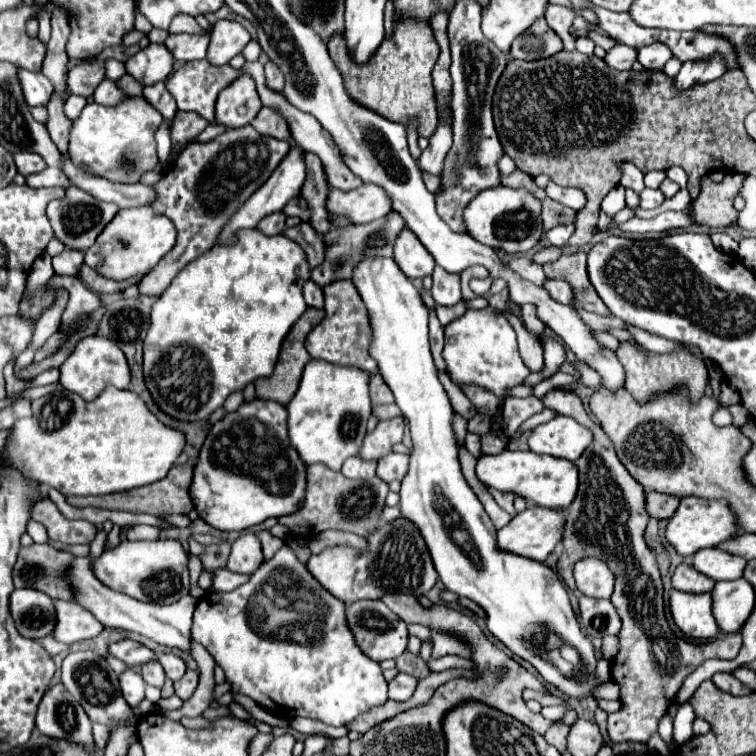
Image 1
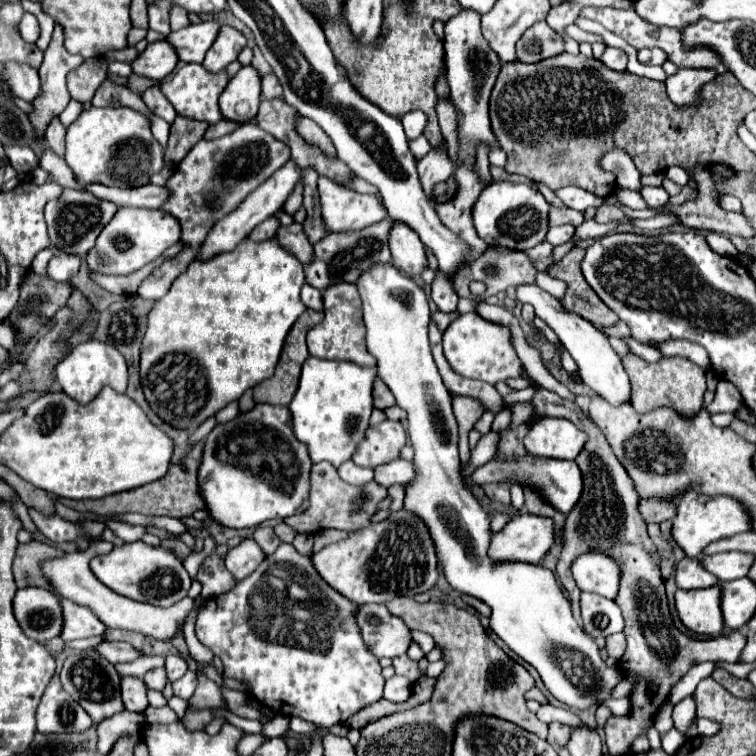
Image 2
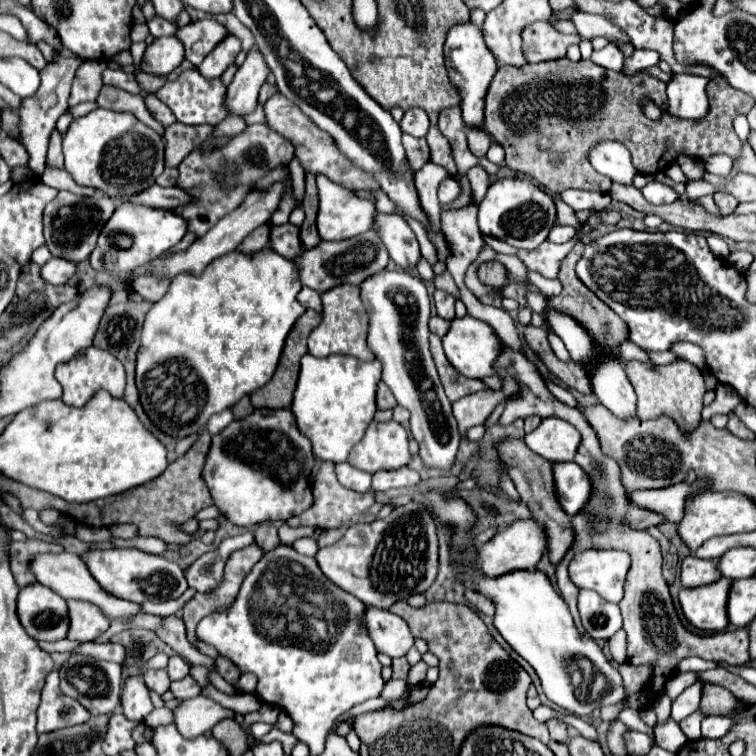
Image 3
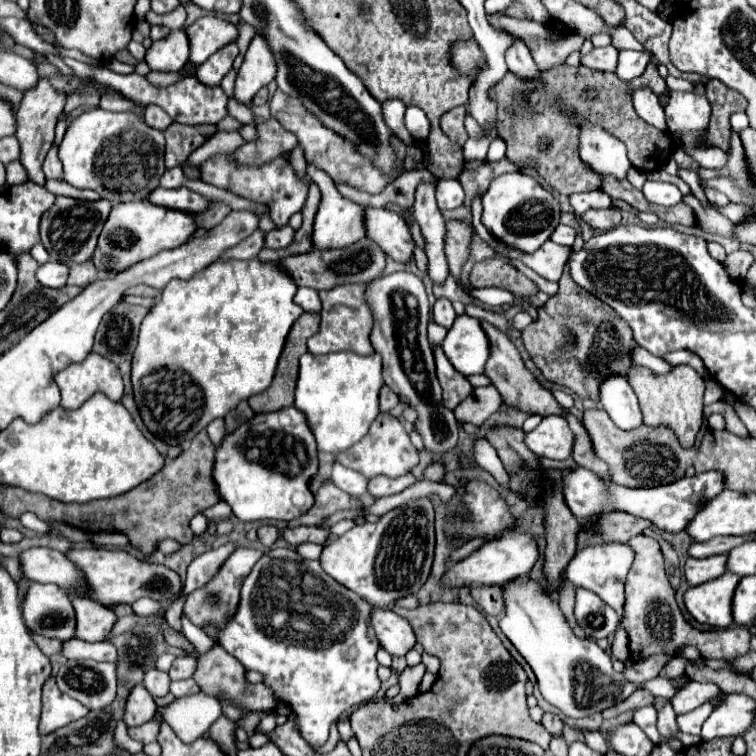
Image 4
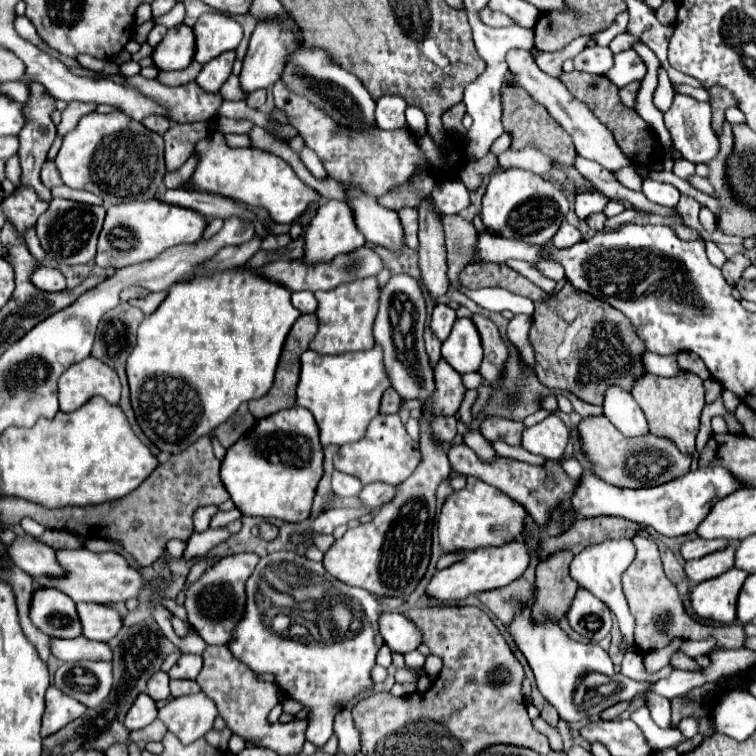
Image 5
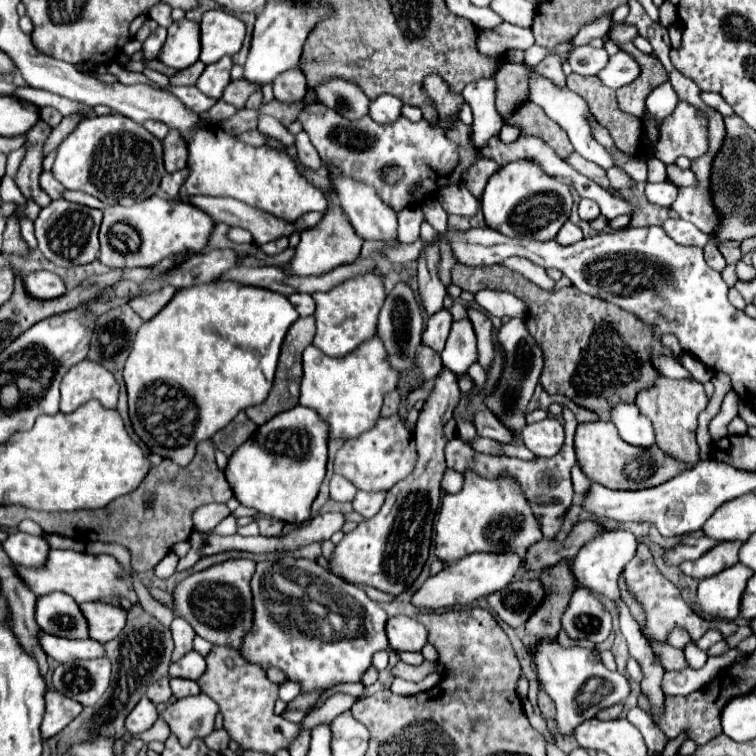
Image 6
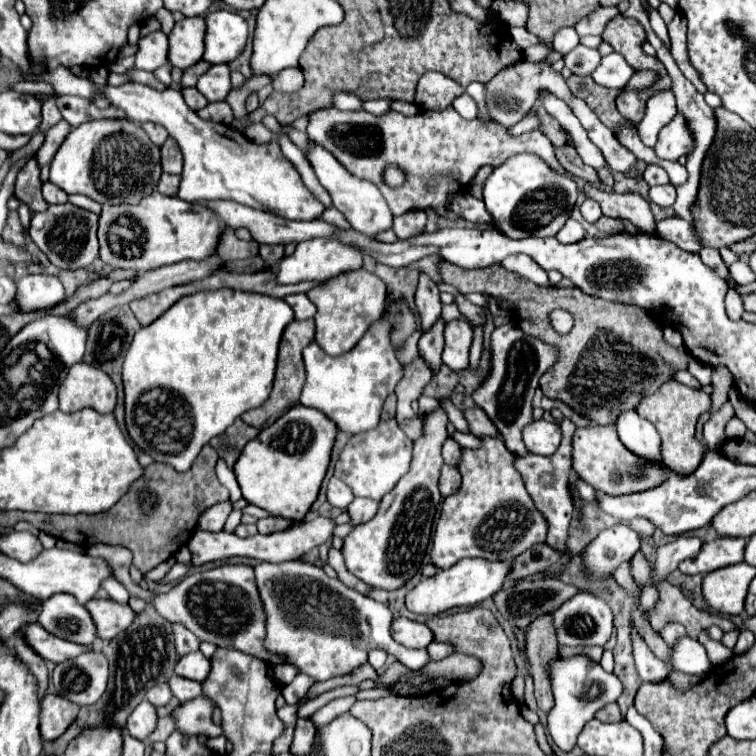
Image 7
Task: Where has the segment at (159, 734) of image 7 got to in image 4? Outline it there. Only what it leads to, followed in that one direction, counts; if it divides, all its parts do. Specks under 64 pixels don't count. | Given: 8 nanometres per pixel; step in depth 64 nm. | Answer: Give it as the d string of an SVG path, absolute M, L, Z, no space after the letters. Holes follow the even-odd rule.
M152 720L152 722L144 724L144 726L130 728L128 732L130 732L130 736L132 736L134 740L138 740L138 742L142 742L142 744L148 744L148 742L154 742L154 740L156 740L156 736L158 736L158 728L160 728L160 724Z

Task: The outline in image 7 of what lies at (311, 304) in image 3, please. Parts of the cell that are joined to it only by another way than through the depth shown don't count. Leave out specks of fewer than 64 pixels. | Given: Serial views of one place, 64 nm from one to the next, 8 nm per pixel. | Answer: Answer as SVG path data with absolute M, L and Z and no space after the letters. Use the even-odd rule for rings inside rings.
M290 294L284 300L292 306L296 320L306 320L316 314L316 306L310 302L310 298L306 294Z

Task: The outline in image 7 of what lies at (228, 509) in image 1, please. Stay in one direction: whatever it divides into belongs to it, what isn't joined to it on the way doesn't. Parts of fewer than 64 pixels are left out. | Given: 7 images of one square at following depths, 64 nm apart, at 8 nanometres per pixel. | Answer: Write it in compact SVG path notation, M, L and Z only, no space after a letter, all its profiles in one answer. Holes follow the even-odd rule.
M302 404L292 406L274 424L260 430L260 434L250 440L240 452L234 464L234 474L244 500L266 510L272 516L280 516L290 522L302 522L312 502L316 500L320 484L326 476L334 438L336 426L332 420L328 420L316 408Z

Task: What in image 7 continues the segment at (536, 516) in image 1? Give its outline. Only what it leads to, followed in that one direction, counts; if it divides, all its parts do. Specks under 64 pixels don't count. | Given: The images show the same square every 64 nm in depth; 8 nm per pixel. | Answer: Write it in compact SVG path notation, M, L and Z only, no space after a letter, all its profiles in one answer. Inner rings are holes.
M464 558L452 568L438 570L434 576L424 578L414 590L408 592L406 596L406 606L408 610L416 614L426 614L426 616L436 616L444 610L450 610L454 606L476 606L482 600L494 596L506 582L508 574L512 572L510 562L492 562L484 558Z

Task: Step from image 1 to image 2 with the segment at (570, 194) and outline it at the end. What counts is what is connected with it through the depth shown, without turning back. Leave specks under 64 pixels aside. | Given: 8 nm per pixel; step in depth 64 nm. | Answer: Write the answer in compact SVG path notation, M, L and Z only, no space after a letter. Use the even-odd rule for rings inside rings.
M566 186L566 188L558 188L558 190L554 190L554 194L564 202L564 206L568 206L568 208L574 208L574 210L580 210L580 212L584 212L586 208L590 208L590 206L602 206L602 198L596 198L596 196L592 196L590 192L586 192L586 190L580 190L580 188L576 188L576 186Z

